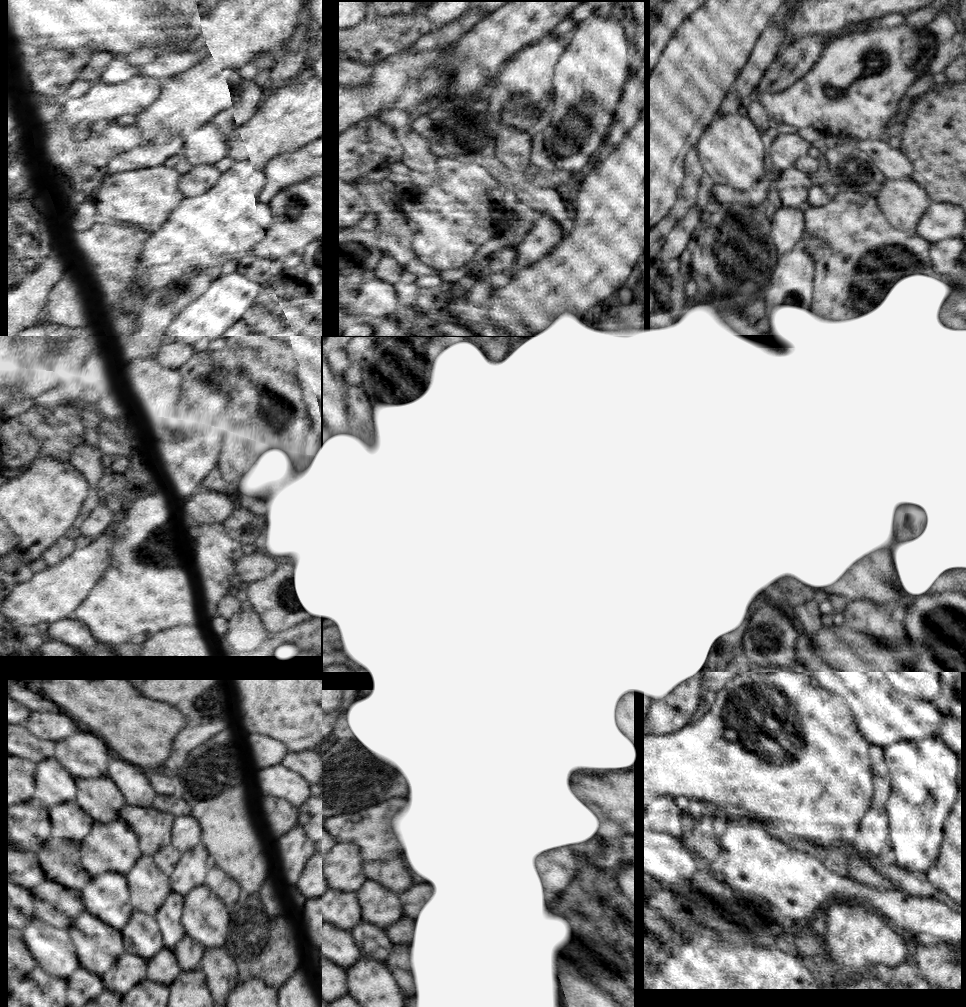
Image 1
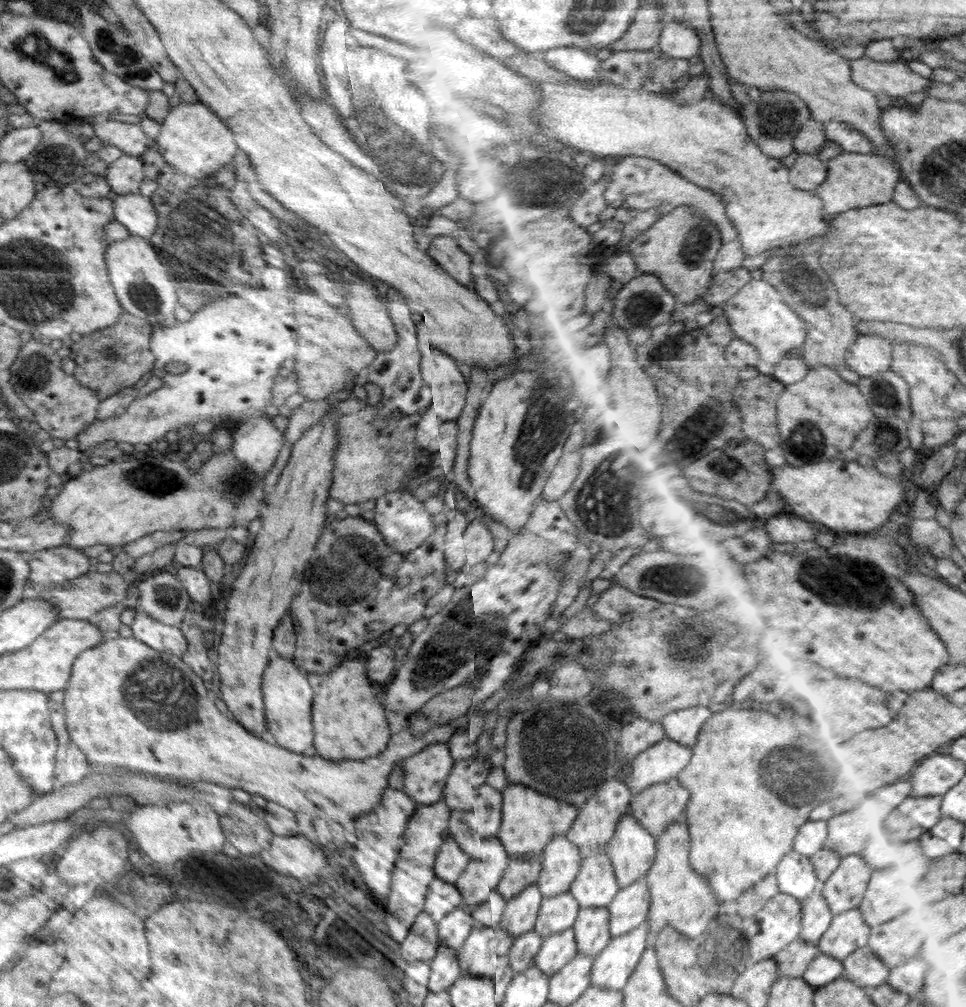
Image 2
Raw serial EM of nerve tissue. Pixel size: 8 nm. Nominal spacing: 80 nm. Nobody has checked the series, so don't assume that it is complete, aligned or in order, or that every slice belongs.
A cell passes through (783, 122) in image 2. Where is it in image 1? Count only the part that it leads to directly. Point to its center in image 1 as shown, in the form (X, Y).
(237, 99)

